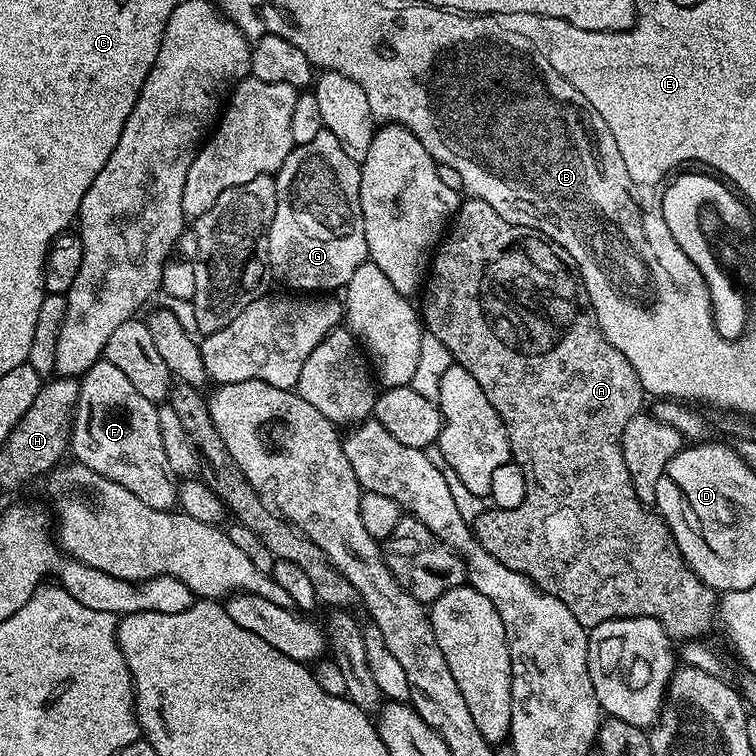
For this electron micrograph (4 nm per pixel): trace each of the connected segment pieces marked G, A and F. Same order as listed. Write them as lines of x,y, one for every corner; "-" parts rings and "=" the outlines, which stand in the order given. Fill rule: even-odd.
323,131
318,133
312,141
295,145
284,165
279,172
275,173
274,179
276,181
276,209
274,210
274,222
270,222
268,231
268,267
271,275
275,279
277,276
288,287
285,289
295,290
300,294
328,294
336,290
332,288
343,289
350,282
350,278
354,278
354,270
358,270
358,266
362,266
369,259
366,230
360,205
360,164
348,157
346,150
342,150
338,138
334,138
334,134
=
464,198
461,199
455,216
451,217
438,247
433,251
430,267
426,273
426,292
427,288
428,297
418,304
418,311
426,325
426,331
434,334
434,338
438,338
438,342
442,342
446,350
450,350
455,363
461,364
463,368
470,370
470,374
474,374
474,382
482,386
482,394
490,398
490,406
494,406
498,418
504,424
508,445
512,451
511,459
520,467
526,478
526,498
522,498
518,506
513,508
492,506
475,520
476,541
490,555
498,558
502,566
530,578
543,592
558,598
558,602
562,602
566,610
570,610
570,614
574,614
586,630
591,630
607,620
645,616
657,620
673,641
687,642
703,637
705,635
703,632
711,630
712,620
714,624
717,619
718,593
704,584
702,578
682,558
664,517
640,501
630,482
630,472
626,470
626,458
622,458
622,430
626,430
626,422
630,422
630,418
641,415
643,408
640,407
646,399
645,390
630,362
626,362
622,352
602,334
583,283
575,267
564,255
564,251
531,228
506,222
506,218
494,214
494,210
490,210
490,206
486,206
484,200
=
101,358
80,380
80,397
70,424
70,452
94,474
126,486
146,506
167,512
177,507
178,484
168,471
156,410
157,405
142,398
118,366

